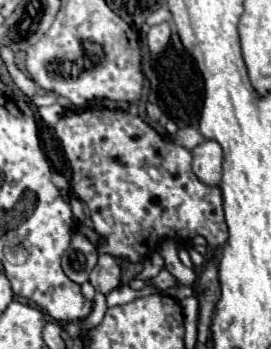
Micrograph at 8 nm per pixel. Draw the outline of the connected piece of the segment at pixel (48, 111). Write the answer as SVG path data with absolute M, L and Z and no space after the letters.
M54 103L54 105L50 105L50 107L40 107L40 109L38 109L38 113L40 113L40 117L42 117L42 121L44 121L46 125L54 125L54 123L60 119L62 111L64 111L64 109L62 109L58 103Z

